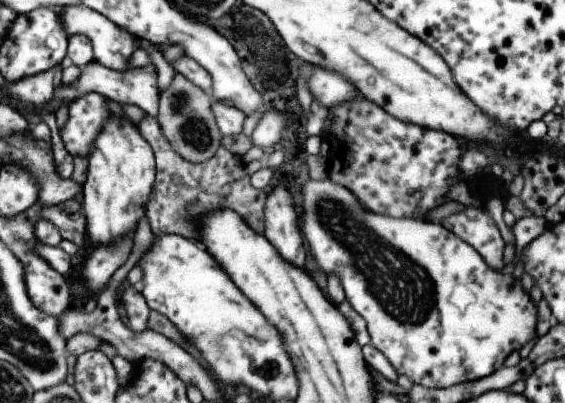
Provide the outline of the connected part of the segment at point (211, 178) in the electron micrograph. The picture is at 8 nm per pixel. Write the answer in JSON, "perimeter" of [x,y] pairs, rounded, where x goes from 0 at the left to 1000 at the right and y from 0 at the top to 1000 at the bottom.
{"perimeter":[[[253,278],[242,320],[253,347],[260,347],[260,357],[267,362],[274,392],[271,467],[257,506],[257,536],[274,591],[281,591],[285,581],[313,581],[349,600],[349,541],[388,516],[412,521],[444,571],[465,581],[471,479],[444,462],[425,387],[388,362],[373,392],[352,404],[335,402],[301,367],[299,352],[281,323],[278,293],[267,293]]]}

